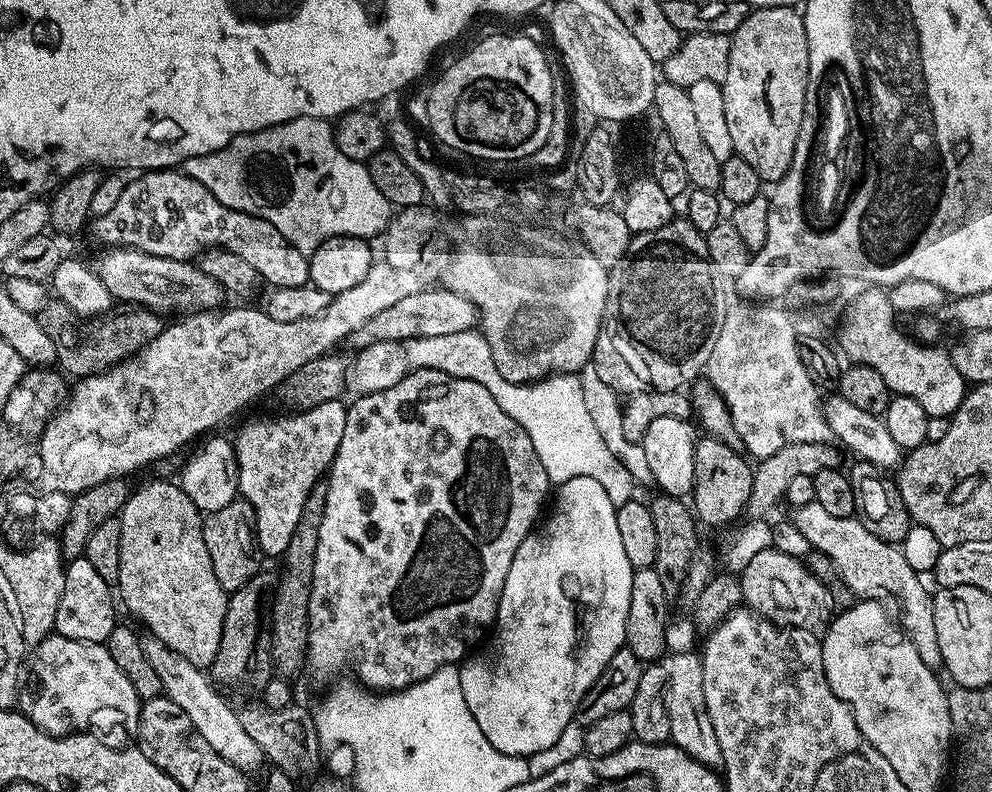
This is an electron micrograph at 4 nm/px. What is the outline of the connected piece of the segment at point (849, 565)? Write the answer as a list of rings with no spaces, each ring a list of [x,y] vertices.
[[[815,502],[795,509],[796,528],[804,535],[809,549],[826,554],[834,562],[842,582],[860,600],[896,600],[900,607],[898,623],[905,636],[918,650],[918,658],[933,670],[942,665],[942,650],[938,650],[938,630],[934,630],[932,596],[924,589],[921,573],[915,572],[906,562],[903,551],[895,544],[887,544],[882,538],[870,534],[859,518],[834,518]]]

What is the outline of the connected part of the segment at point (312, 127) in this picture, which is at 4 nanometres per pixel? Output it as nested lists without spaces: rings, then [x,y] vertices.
[[[296,116],[285,124],[279,124],[261,132],[252,132],[248,136],[238,136],[235,140],[230,141],[222,150],[211,152],[198,158],[190,158],[182,165],[182,171],[185,175],[198,181],[218,202],[222,202],[226,207],[233,208],[239,212],[245,212],[251,216],[257,216],[273,224],[299,252],[305,254],[311,254],[318,245],[326,242],[332,236],[363,236],[365,238],[373,238],[372,236],[378,235],[379,232],[380,235],[387,233],[389,223],[394,216],[392,205],[386,202],[386,198],[382,198],[382,193],[379,192],[378,186],[374,186],[374,178],[370,178],[367,167],[359,160],[346,158],[346,154],[342,154],[342,150],[338,150],[333,125],[327,120],[315,120],[305,116]]]

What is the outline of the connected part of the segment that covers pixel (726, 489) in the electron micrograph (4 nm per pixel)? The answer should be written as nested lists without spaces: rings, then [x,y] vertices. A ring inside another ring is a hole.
[[[701,435],[696,442],[694,450],[694,486],[690,497],[694,515],[701,525],[704,524],[730,524],[745,515],[748,499],[750,498],[750,486],[752,485],[753,465],[739,451],[732,449],[733,445],[726,440],[718,440],[714,436]]]

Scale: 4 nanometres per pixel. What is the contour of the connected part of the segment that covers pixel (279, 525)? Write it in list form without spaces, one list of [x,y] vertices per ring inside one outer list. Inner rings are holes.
[[[343,399],[331,400],[330,402],[322,402],[322,406],[314,406],[305,412],[293,411],[288,416],[280,416],[277,420],[252,420],[249,424],[244,424],[240,428],[240,433],[234,436],[236,446],[236,457],[238,458],[238,486],[240,487],[239,495],[243,499],[250,502],[250,506],[254,506],[256,511],[256,546],[257,549],[265,557],[276,556],[283,557],[284,551],[290,543],[290,538],[293,537],[294,530],[297,529],[298,520],[302,516],[302,506],[306,503],[307,495],[310,494],[311,488],[322,480],[322,477],[332,467],[334,458],[338,454],[338,446],[342,442],[342,433],[346,431],[346,414],[348,413],[345,401]]]

